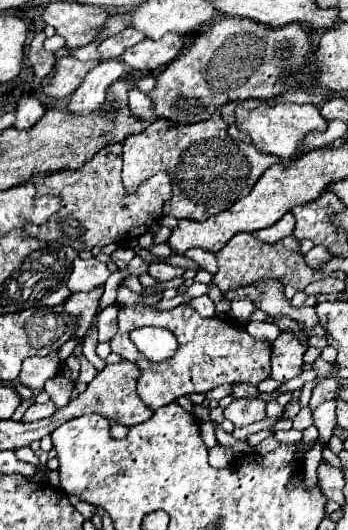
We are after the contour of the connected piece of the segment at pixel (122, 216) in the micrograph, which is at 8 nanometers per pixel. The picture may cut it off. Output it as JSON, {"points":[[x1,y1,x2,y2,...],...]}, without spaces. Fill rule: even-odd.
{"points":[[123,144,103,146,91,160,87,160,77,170,61,170,49,176,33,176,33,184,39,192,61,196,61,208,43,226,25,226,23,236,37,238,43,242,55,240,59,244,71,246,77,252,91,250,95,246,103,248,111,242,123,244,135,236,147,232,163,216,163,204,171,198,171,181,166,172,157,173,141,182,135,194,127,194,121,184,121,152]]}

